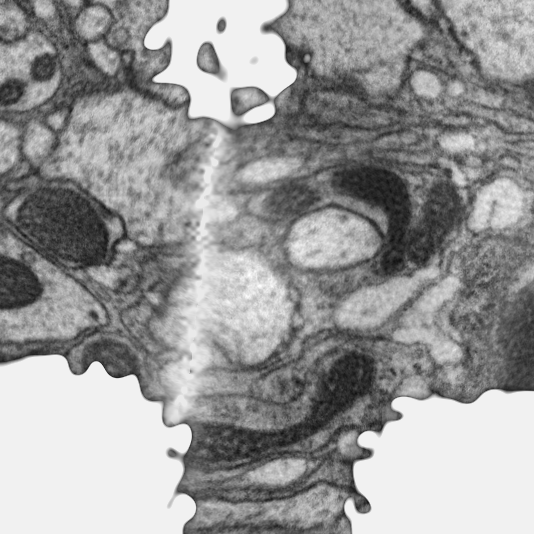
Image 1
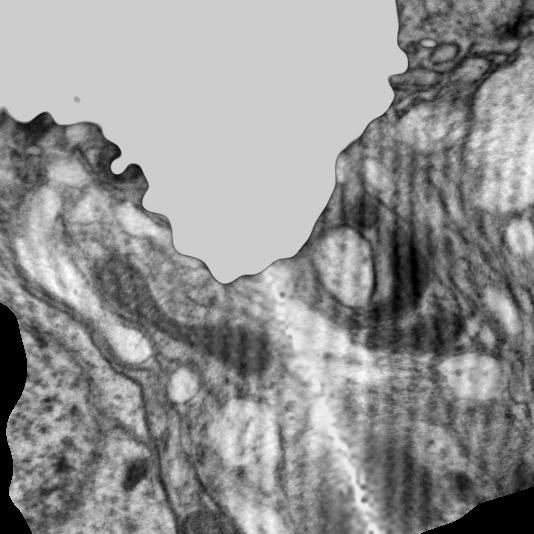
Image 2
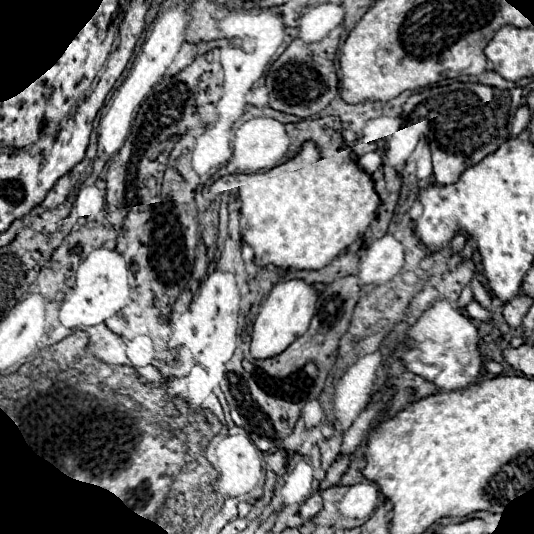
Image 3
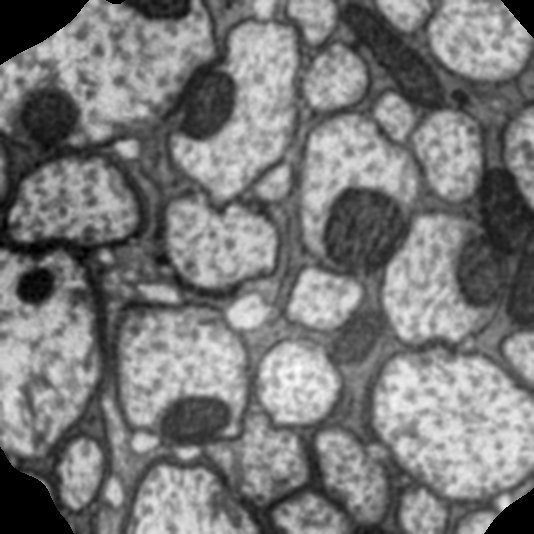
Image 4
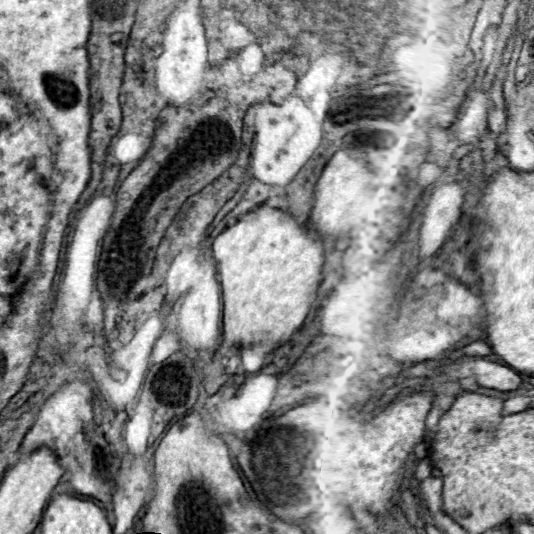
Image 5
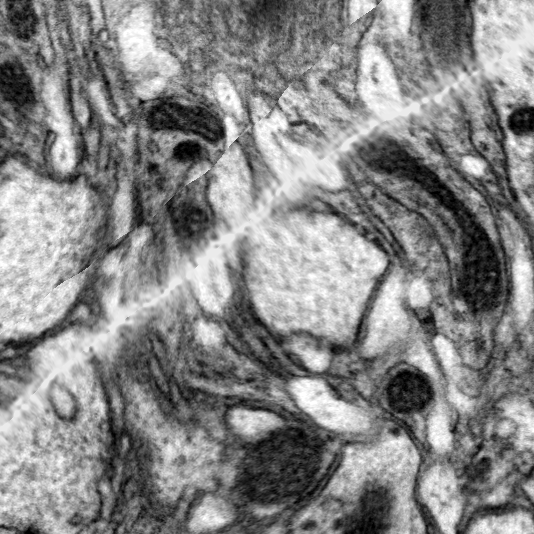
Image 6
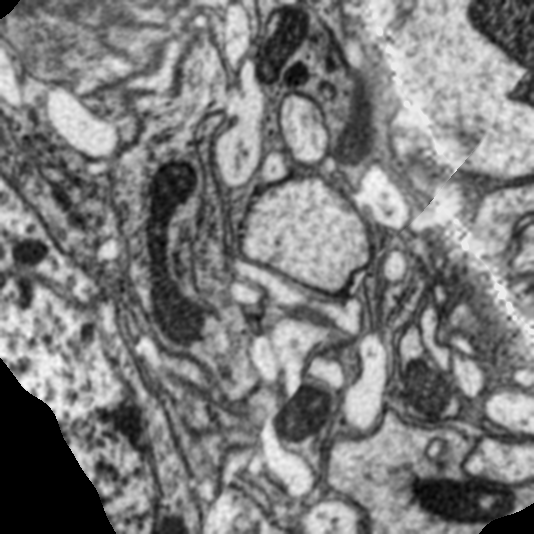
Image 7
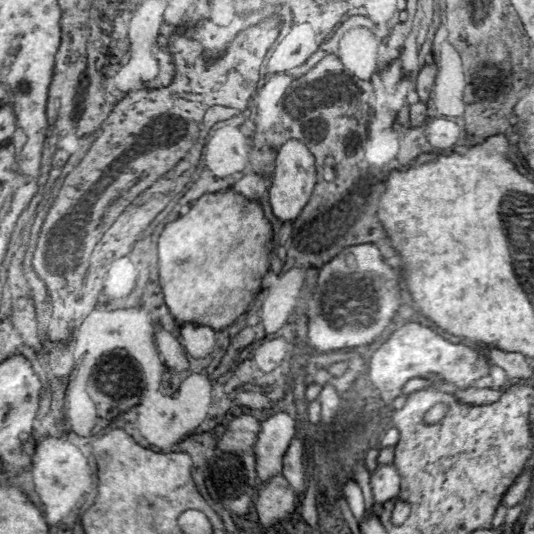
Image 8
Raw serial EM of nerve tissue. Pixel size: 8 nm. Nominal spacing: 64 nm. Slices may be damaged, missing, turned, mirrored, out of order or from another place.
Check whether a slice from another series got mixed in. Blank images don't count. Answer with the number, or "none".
4

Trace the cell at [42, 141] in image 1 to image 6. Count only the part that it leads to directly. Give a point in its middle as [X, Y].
[210, 516]

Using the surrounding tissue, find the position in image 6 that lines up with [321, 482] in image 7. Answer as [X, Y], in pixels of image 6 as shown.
[424, 449]

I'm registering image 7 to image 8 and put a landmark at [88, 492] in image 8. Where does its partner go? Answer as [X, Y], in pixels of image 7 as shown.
[356, 519]

